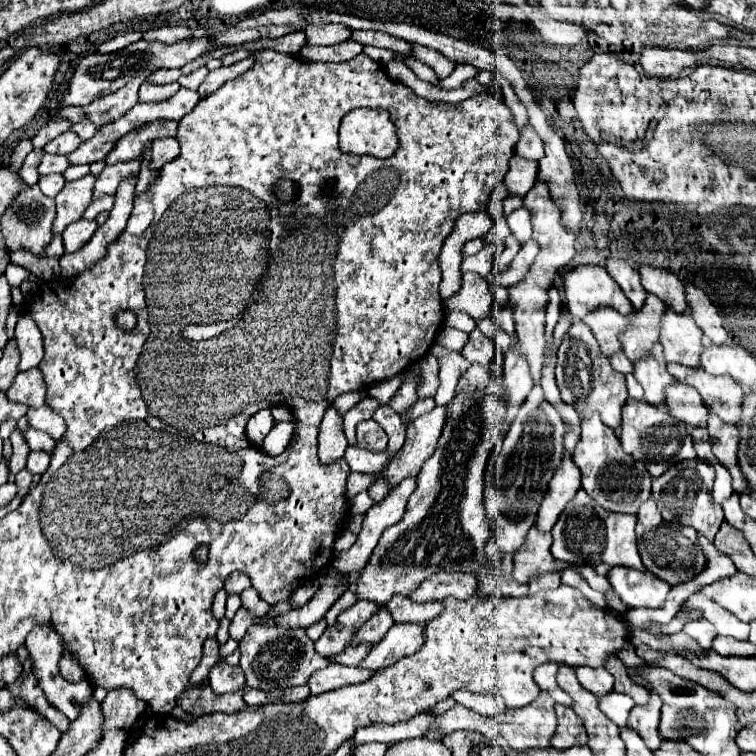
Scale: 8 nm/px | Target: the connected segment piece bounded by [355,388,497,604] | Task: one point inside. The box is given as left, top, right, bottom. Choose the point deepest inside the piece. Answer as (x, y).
(444, 528)

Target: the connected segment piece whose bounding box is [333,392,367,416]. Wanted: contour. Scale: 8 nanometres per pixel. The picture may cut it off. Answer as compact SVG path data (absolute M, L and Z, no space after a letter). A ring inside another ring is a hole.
M349 392L349 394L341 394L341 396L337 396L335 400L333 400L333 408L341 414L341 416L345 416L347 414L347 410L349 408L353 408L359 400L363 400L367 394L363 394L363 392Z

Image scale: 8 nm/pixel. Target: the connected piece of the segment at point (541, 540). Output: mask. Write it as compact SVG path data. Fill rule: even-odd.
M535 528L529 530L523 546L513 554L513 578L521 584L527 584L533 576L549 570L563 570L569 564L553 560L551 552L551 534L541 534Z

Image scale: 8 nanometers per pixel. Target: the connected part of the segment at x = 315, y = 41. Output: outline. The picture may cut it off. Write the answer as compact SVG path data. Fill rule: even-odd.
M307 24L305 28L307 44L311 46L333 46L339 42L345 42L351 38L351 28L345 28L343 24Z

